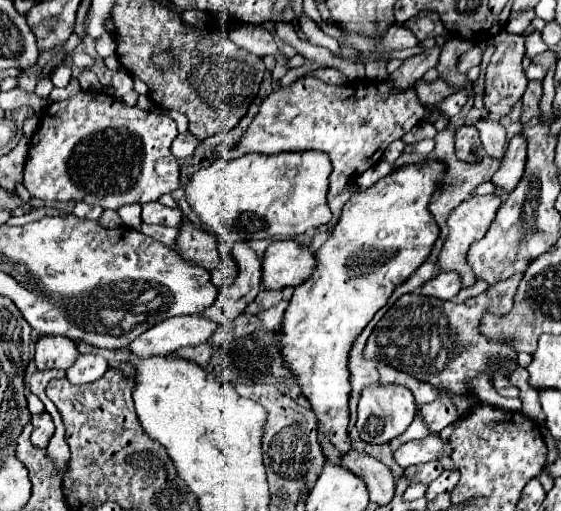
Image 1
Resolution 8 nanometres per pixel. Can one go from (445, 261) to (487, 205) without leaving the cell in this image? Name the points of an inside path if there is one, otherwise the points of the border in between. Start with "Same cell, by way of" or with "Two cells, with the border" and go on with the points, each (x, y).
Same cell, by way of (467, 219)

